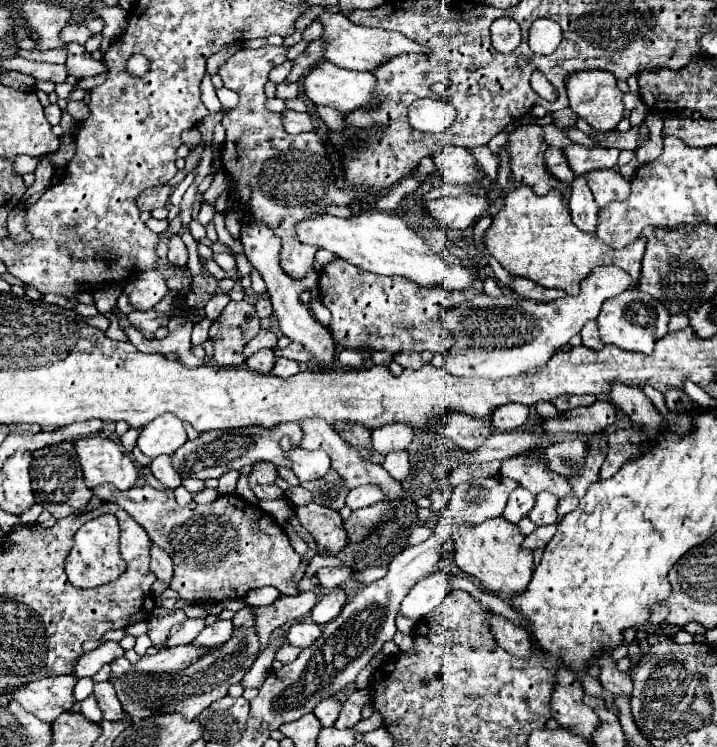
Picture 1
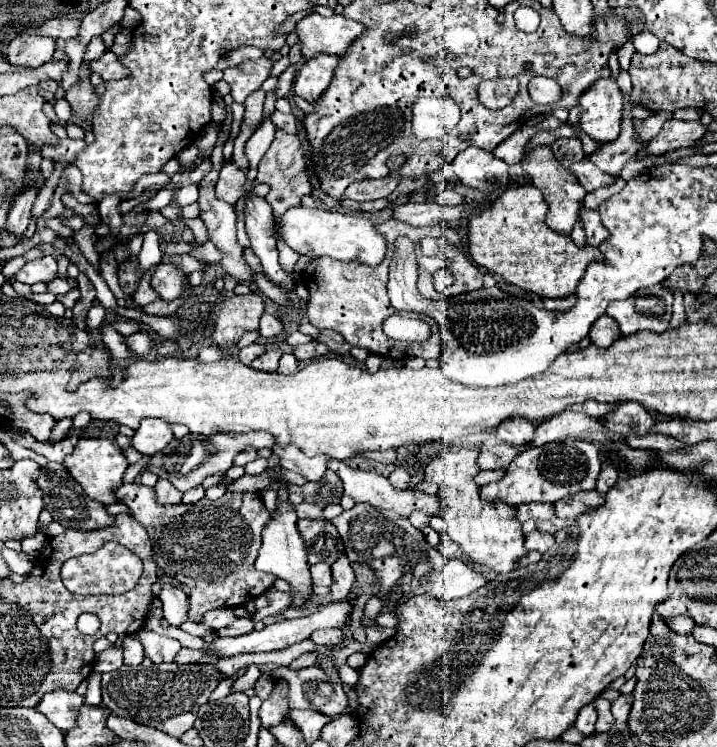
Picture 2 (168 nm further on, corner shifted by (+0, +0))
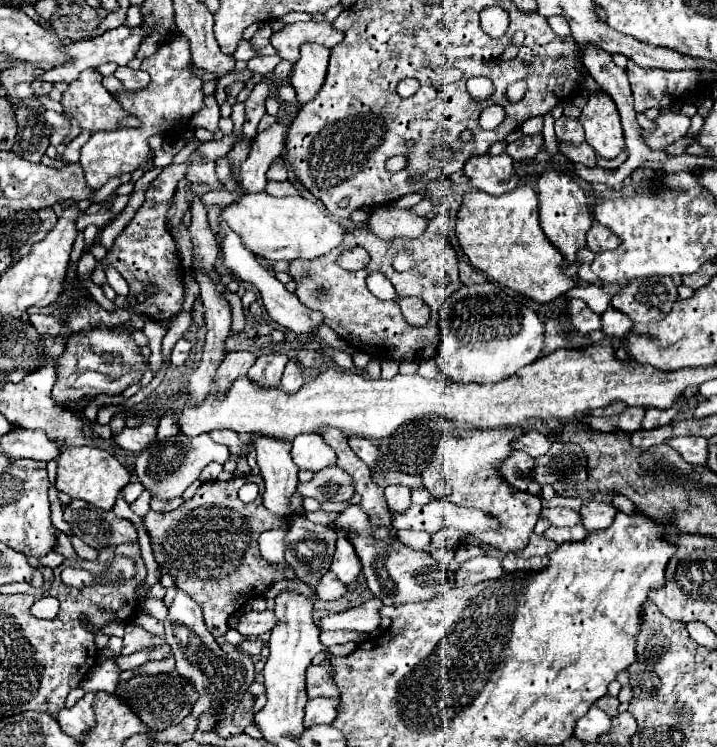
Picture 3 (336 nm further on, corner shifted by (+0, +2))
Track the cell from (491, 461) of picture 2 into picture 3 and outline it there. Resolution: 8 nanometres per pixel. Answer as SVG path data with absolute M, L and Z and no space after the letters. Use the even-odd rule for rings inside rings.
M513 451L509 457L505 457L499 465L497 465L497 473L511 485L517 487L523 493L533 493L539 495L541 487L537 487L537 483L533 483L529 479L529 467L533 467L535 459L525 455L523 451Z

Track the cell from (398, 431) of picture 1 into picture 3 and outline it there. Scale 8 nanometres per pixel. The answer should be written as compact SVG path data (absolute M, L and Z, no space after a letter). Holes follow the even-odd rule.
M349 439L349 447L367 467L373 467L381 457L381 451L369 439Z

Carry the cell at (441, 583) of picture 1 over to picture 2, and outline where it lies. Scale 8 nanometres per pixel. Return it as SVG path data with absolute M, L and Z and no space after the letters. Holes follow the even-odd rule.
M457 557L449 559L447 565L437 573L433 587L429 589L429 595L437 599L457 599L477 591L485 583L487 579L483 573L475 571L471 563Z

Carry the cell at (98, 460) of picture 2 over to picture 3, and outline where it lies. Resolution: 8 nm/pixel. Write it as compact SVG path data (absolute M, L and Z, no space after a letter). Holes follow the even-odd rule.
M85 445L85 447L69 447L57 457L57 489L67 493L69 497L79 497L95 507L105 511L113 509L117 493L129 483L129 471L117 461L117 457L101 447Z

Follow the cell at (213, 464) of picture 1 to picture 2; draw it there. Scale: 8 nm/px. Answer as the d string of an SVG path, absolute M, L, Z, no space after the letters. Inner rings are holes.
M187 433L181 439L173 439L161 453L155 453L149 463L147 463L147 471L155 473L159 479L167 479L171 481L179 491L187 491L191 487L201 485L201 481L207 475L215 475L221 471L227 471L233 465L233 457L245 447L245 445L253 445L255 449L261 447L273 447L275 441L269 433L247 433L247 435L231 435L231 433L215 433L209 437L201 437L201 435L193 435Z

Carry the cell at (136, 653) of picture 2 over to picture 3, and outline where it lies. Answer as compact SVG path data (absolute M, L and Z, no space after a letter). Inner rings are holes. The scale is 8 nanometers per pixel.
M115 659L99 661L99 663L89 671L89 675L85 677L85 681L81 681L81 687L83 687L85 691L93 691L93 693L97 693L97 691L109 691L109 693L113 693L121 673L123 673L123 671L119 669L119 665L117 665Z

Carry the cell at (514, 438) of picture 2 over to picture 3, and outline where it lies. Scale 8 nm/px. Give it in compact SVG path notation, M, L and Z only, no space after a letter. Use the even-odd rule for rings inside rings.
M529 429L529 431L525 431L523 435L515 437L515 439L511 441L511 447L517 449L517 451L525 451L525 453L531 455L531 457L537 457L537 455L543 455L545 451L549 451L551 443L549 443L549 439L547 439L543 433L539 433L537 429Z

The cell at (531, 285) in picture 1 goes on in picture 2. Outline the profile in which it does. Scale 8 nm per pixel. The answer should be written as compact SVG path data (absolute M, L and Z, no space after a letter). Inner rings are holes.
M575 295L567 297L567 299L543 299L545 309L555 311L555 313L559 313L559 311L569 311L575 303L577 303L577 297L575 297Z

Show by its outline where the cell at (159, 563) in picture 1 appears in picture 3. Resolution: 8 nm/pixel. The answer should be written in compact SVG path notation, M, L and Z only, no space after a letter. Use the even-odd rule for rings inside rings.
M177 589L177 595L169 605L169 615L163 623L165 623L165 641L171 645L171 651L177 659L177 673L185 675L191 683L197 683L199 701L193 705L193 715L199 717L199 729L213 731L215 723L229 717L233 713L233 707L237 707L237 699L247 693L255 677L253 661L247 653L241 651L233 653L221 651L221 647L217 645L217 641L203 623L201 607L195 603L191 595L187 595L181 589Z

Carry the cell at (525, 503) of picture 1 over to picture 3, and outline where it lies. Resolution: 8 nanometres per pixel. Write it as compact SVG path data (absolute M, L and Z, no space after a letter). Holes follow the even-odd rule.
M543 507L539 517L547 519L551 525L557 527L571 527L579 523L579 515L573 509L565 509L565 507Z

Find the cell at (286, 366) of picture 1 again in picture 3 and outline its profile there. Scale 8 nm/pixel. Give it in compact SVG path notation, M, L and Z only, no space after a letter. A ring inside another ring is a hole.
M289 361L289 363L285 365L285 373L283 373L283 377L281 377L281 389L293 393L293 391L297 391L297 389L301 387L301 383L303 383L301 365L299 365L297 361Z

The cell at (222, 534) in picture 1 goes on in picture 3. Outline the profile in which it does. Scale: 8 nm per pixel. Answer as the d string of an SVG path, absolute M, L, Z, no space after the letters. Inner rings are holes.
M255 475L233 477L231 481L211 481L203 483L193 499L185 501L181 507L169 513L149 511L143 517L145 529L151 537L151 547L155 561L161 571L171 575L175 585L193 599L205 615L205 625L213 637L221 637L227 631L227 619L249 599L261 597L271 583L289 579L294 572L279 569L265 563L259 555L257 537L273 527L273 515L265 511L261 499L263 479ZM245 483L259 485L259 497L253 503L243 503L237 491Z

